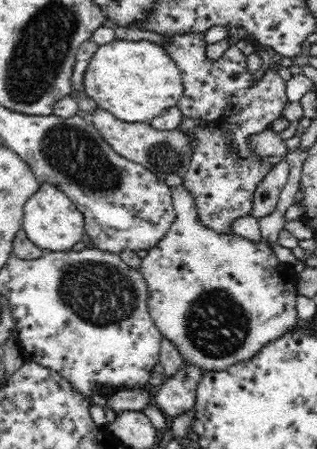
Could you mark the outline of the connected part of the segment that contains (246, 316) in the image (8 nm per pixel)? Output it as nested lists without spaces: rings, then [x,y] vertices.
[[[176,186],[171,190],[171,194],[176,218],[166,236],[164,236],[162,240],[159,240],[154,248],[150,248],[144,258],[141,258],[140,269],[148,289],[147,306],[149,314],[155,322],[155,325],[159,328],[159,331],[163,334],[163,338],[172,341],[174,346],[180,351],[184,362],[196,365],[204,371],[221,371],[233,364],[238,364],[239,362],[252,358],[265,344],[284,336],[299,323],[298,311],[296,311],[296,296],[299,294],[295,281],[297,273],[290,265],[278,260],[272,248],[263,240],[252,242],[252,240],[242,238],[242,236],[234,233],[216,233],[213,229],[202,224],[198,218],[198,209],[196,209],[194,198],[190,196],[190,192],[186,191],[182,186]]]

